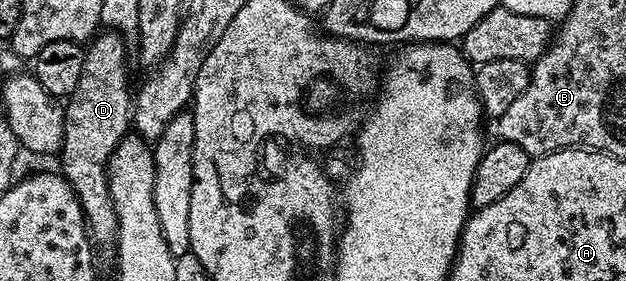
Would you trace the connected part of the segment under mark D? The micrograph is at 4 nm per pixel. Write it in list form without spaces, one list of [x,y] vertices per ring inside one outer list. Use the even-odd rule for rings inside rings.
[[[100,32],[87,43],[82,60],[82,76],[78,76],[78,84],[74,92],[68,95],[64,112],[64,143],[58,151],[59,169],[76,194],[84,213],[84,224],[88,228],[88,236],[98,251],[98,258],[104,262],[113,261],[117,249],[118,220],[115,216],[114,204],[111,202],[108,187],[108,161],[118,148],[119,142],[130,130],[130,111],[134,106],[134,98],[128,94],[128,50],[124,47],[125,39],[116,32]]]

